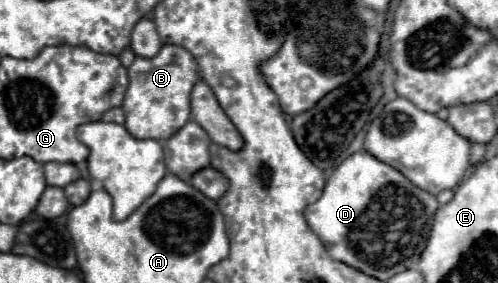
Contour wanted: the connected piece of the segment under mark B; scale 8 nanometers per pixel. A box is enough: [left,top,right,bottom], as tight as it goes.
[122,44,200,140]

